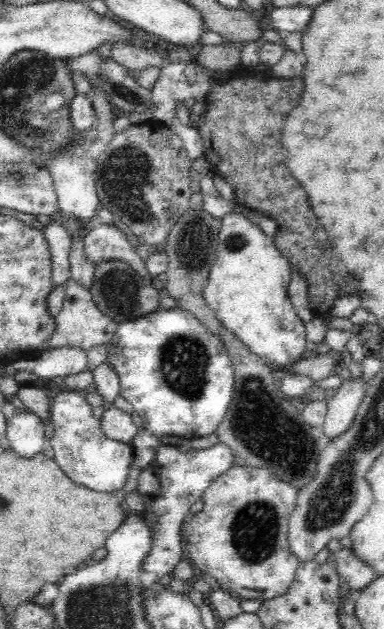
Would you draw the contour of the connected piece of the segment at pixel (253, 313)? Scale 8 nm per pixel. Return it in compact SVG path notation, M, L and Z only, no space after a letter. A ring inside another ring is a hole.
M228 213L221 218L220 243L216 257L209 271L207 284L203 289L206 305L214 312L216 319L240 339L243 347L258 355L266 355L269 364L276 368L289 368L294 365L306 350L304 324L294 311L289 300L288 287L292 281L291 267L273 238L265 235L262 229L238 213Z

